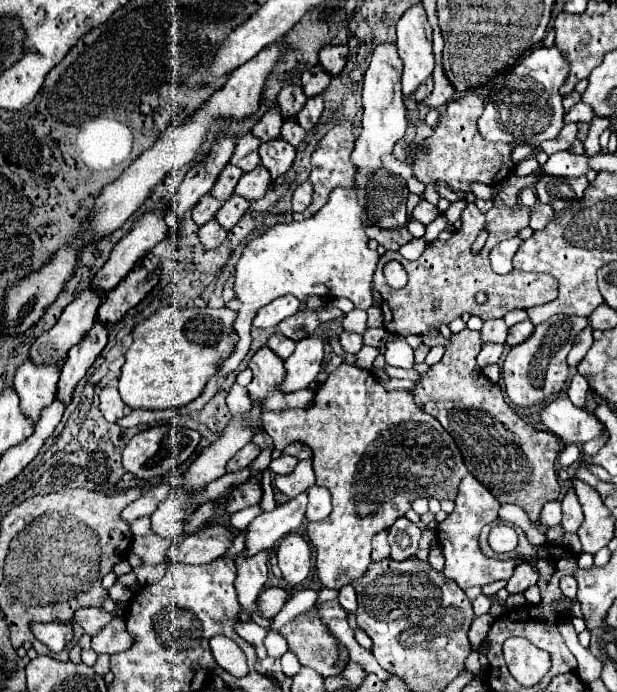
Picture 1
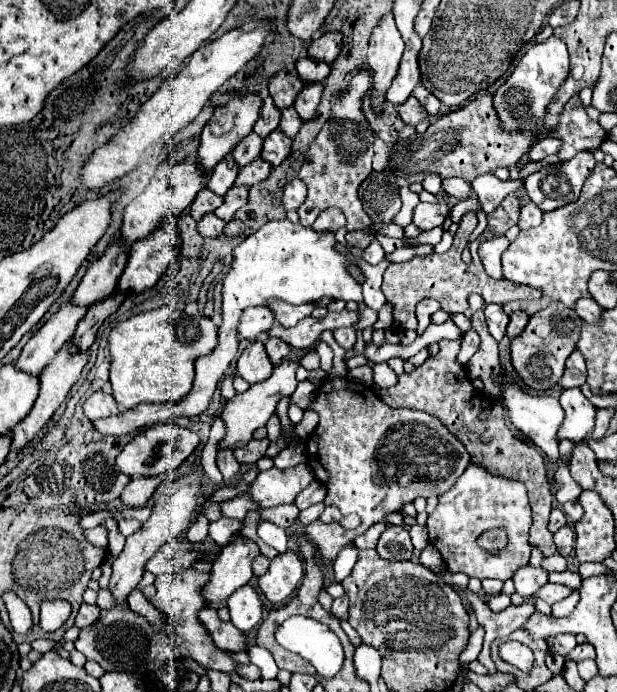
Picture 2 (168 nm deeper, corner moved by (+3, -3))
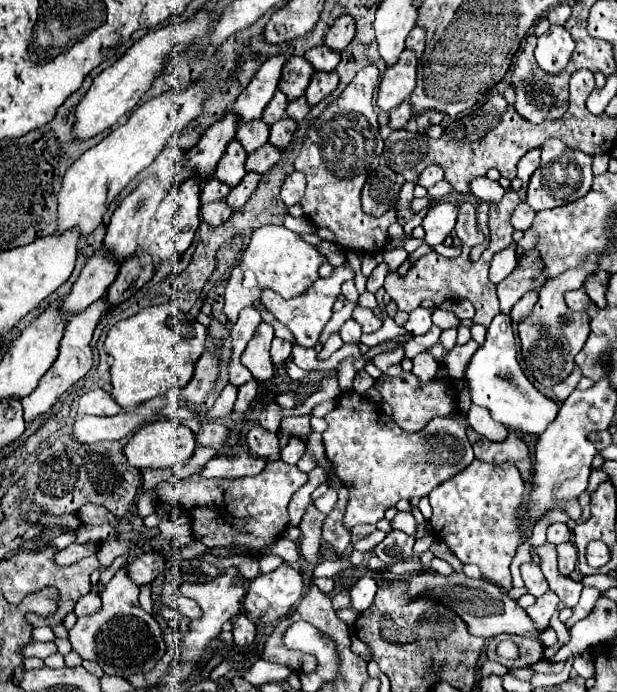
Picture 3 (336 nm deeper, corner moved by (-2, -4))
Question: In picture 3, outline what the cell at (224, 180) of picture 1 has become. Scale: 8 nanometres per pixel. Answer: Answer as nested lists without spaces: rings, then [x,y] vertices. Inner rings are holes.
[[[236,139],[230,141],[230,145],[226,147],[224,157],[220,159],[220,163],[216,167],[216,173],[214,173],[216,179],[222,181],[228,187],[236,187],[242,181],[242,177],[246,175],[244,161],[246,161],[244,147]]]

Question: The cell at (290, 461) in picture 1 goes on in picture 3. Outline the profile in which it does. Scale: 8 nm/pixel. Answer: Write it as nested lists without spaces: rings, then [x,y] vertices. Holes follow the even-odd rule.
[[[290,439],[288,445],[286,445],[286,447],[282,449],[282,453],[280,453],[280,459],[282,459],[284,463],[288,463],[288,465],[296,465],[298,459],[304,455],[304,449],[306,449],[306,445],[304,445],[302,441]]]

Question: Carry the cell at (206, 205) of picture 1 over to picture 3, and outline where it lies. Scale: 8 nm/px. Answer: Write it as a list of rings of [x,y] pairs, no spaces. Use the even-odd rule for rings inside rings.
[[[212,177],[212,181],[208,179],[204,185],[202,185],[202,191],[200,191],[200,203],[206,205],[206,203],[214,203],[214,201],[224,201],[226,195],[230,193],[230,187],[216,181]]]

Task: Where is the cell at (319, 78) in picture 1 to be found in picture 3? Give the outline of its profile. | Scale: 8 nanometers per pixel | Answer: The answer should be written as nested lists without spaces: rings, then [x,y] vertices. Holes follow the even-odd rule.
[[[320,45],[320,47],[314,47],[314,49],[306,51],[304,59],[310,61],[310,65],[316,71],[334,71],[336,65],[340,63],[340,53],[328,49],[326,45]]]

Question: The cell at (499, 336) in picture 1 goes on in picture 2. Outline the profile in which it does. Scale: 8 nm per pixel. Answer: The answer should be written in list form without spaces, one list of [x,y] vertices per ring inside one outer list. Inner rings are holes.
[[[469,330],[461,338],[461,350],[457,354],[457,362],[459,364],[467,364],[467,360],[477,352],[477,348],[479,348],[479,336],[477,336],[475,330]]]

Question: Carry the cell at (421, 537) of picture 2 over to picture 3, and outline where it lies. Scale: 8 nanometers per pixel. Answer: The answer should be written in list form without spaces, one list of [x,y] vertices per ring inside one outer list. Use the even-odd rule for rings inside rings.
[[[398,513],[394,519],[392,519],[392,529],[400,529],[400,531],[406,531],[408,535],[416,535],[416,519],[412,517],[412,513]]]

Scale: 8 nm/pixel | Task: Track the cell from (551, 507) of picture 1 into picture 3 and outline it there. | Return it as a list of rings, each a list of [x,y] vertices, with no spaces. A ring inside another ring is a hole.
[[[552,523],[548,527],[548,541],[554,545],[560,545],[564,541],[570,541],[570,529],[566,527],[566,523]]]

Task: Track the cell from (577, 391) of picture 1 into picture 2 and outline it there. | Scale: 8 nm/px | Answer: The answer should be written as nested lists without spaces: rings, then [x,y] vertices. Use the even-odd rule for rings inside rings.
[[[579,388],[563,390],[559,396],[559,404],[563,406],[565,420],[557,432],[557,440],[581,444],[593,432],[597,408],[583,396]]]

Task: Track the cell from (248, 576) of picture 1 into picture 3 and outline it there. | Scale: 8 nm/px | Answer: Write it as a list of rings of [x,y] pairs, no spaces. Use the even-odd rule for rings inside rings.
[[[240,613],[236,623],[234,623],[232,633],[234,633],[234,643],[236,645],[240,645],[240,647],[250,645],[254,641],[254,637],[256,637],[256,625],[254,625],[252,619],[248,619],[246,613]]]

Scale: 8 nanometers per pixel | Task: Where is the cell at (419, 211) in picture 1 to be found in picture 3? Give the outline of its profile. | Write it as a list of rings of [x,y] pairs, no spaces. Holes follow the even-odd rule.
[[[454,203],[432,205],[422,219],[422,227],[426,231],[424,241],[432,247],[440,245],[446,239],[446,235],[452,233],[456,225],[456,215],[458,215],[458,207]]]

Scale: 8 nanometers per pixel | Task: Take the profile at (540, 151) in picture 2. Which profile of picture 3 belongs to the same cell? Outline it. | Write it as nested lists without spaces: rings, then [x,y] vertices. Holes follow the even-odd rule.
[[[532,149],[532,153],[526,153],[520,161],[518,161],[518,177],[524,181],[524,185],[528,183],[528,179],[532,177],[532,173],[540,167],[540,149]]]

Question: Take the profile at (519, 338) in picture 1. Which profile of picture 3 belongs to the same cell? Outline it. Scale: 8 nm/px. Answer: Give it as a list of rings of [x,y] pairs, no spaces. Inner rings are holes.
[[[526,293],[514,307],[512,307],[512,313],[510,313],[510,317],[512,317],[512,321],[518,325],[520,321],[524,321],[524,317],[528,317],[528,313],[532,313],[532,307],[534,307],[534,303],[538,301],[538,295],[536,293]]]

